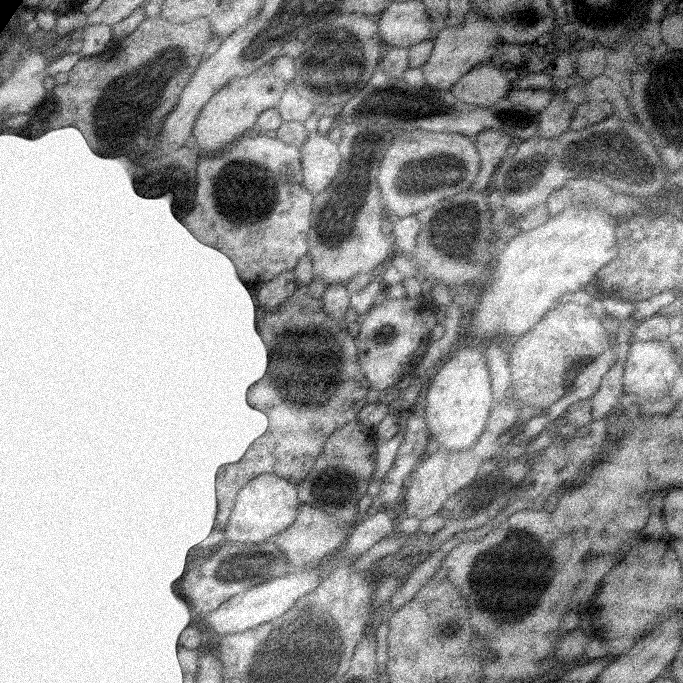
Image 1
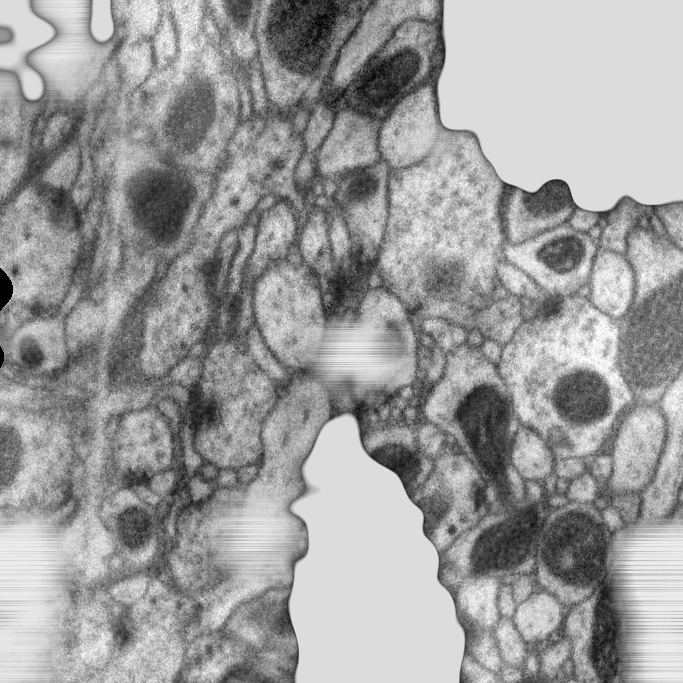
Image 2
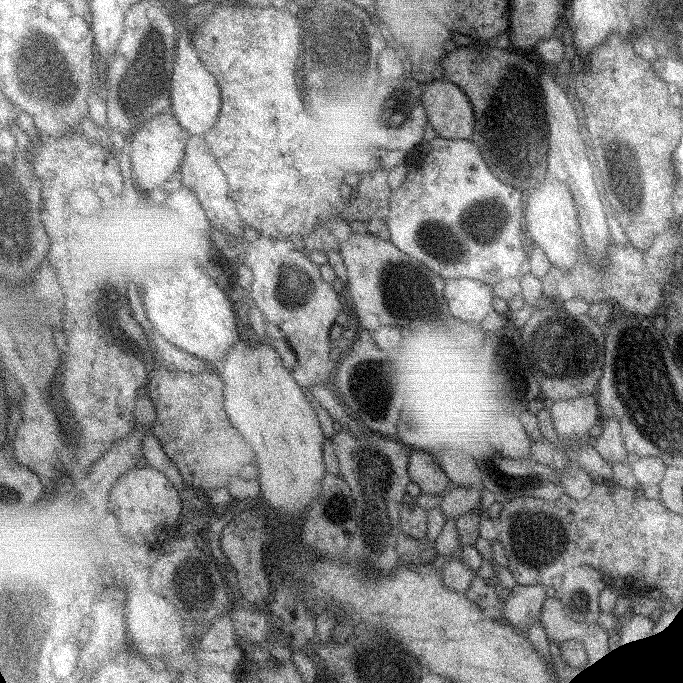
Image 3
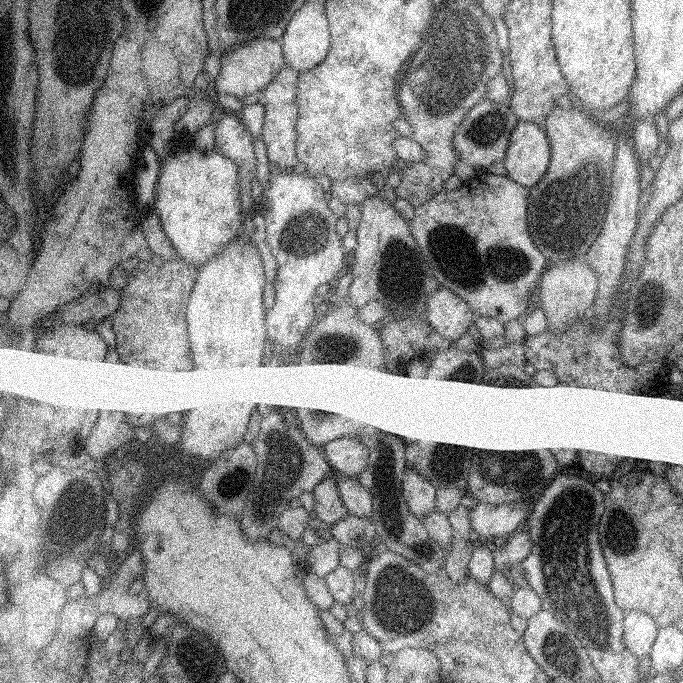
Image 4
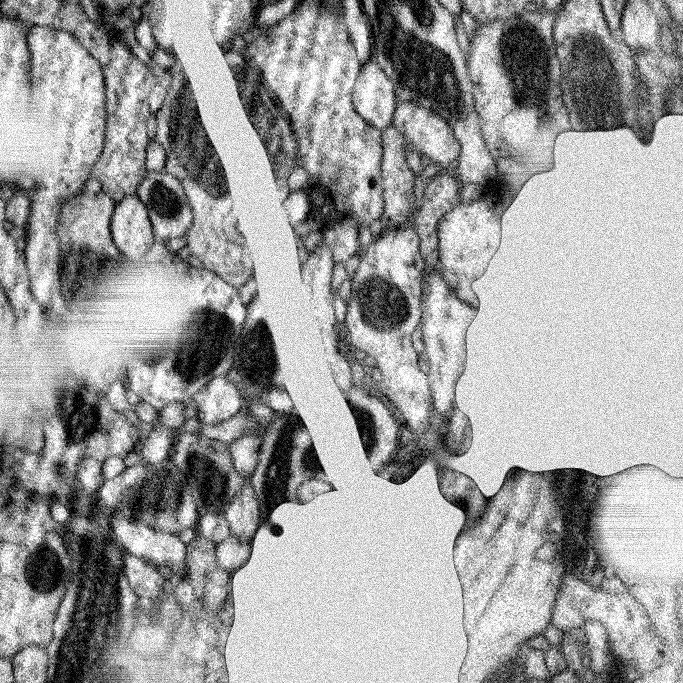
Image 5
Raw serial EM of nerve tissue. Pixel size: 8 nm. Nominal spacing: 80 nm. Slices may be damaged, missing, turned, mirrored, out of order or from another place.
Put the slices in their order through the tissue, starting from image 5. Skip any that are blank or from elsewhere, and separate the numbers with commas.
5, 4, 3, 2, 1

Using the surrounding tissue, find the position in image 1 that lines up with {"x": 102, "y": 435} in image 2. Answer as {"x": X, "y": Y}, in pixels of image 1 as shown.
{"x": 680, "y": 404}

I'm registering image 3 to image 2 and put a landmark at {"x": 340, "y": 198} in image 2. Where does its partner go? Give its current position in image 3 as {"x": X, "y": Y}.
{"x": 174, "y": 192}

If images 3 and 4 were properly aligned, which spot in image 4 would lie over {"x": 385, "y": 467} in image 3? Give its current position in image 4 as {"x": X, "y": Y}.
{"x": 299, "y": 471}

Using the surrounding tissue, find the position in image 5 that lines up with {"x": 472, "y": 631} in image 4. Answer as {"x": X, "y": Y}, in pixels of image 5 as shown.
{"x": 198, "y": 674}

